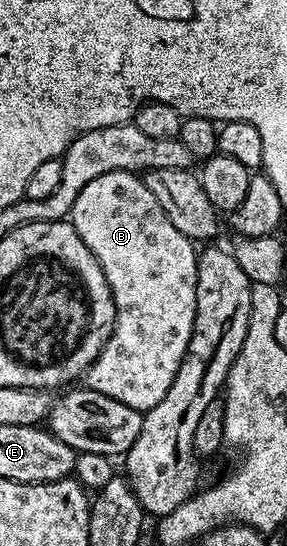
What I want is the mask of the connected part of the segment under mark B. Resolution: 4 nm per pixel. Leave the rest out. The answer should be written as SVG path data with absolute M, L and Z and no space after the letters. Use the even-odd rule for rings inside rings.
M111 171L91 180L75 197L71 221L83 244L87 244L95 260L99 260L99 268L103 268L103 276L107 276L117 305L117 323L101 355L84 375L84 385L142 412L155 408L155 404L167 396L167 388L171 388L171 380L175 380L175 372L179 372L179 364L191 340L198 251L190 238L167 220L167 212L159 208L159 200L151 196L147 184L136 173Z

